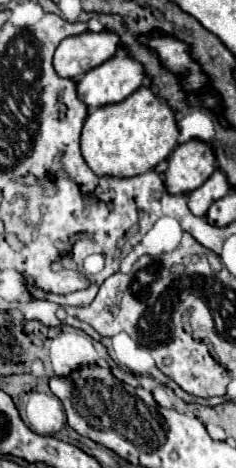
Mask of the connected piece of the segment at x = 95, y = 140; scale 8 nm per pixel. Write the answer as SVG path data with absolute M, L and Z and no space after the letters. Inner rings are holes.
M141 87L121 103L109 103L89 113L81 133L81 153L97 175L131 177L155 169L179 145L175 111L151 87Z

